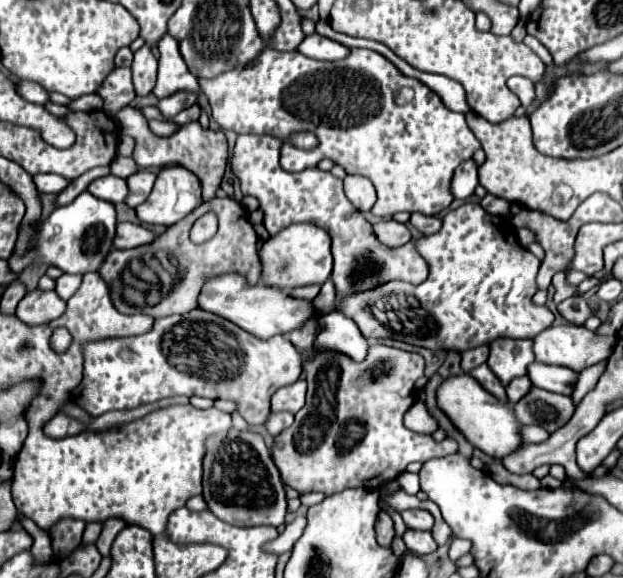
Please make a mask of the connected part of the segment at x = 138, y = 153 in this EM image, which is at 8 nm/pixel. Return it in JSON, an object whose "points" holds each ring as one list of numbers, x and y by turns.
{"points":[[123,107,115,115,115,119,119,121,121,133,127,133,127,135,131,135,137,141,135,151,133,151,133,159,137,161,137,165,141,169,147,169,147,167,167,167,167,165,183,165,185,169,193,171,201,179,201,185,203,185,203,203,207,203,207,201,211,201,215,197,217,189,221,187,225,165,227,165,227,137,225,137,225,133,221,129,219,131,205,129,197,121,191,121,191,123,181,125,169,137,157,137,157,135,153,135,149,131,147,119,143,117,143,113,139,109]]}

